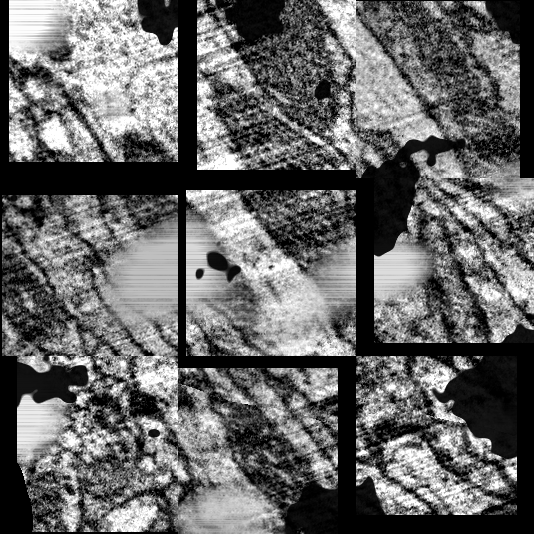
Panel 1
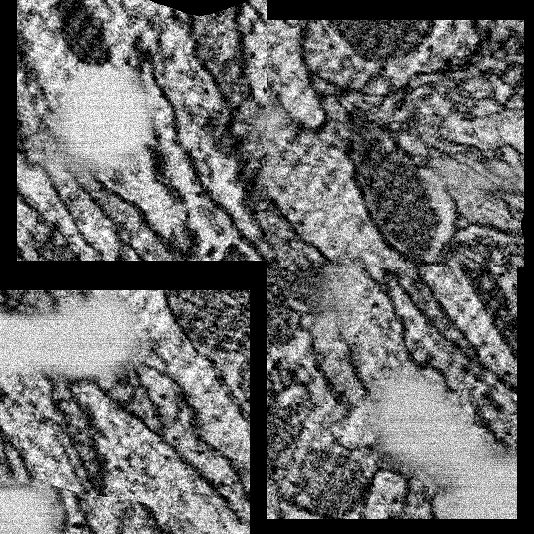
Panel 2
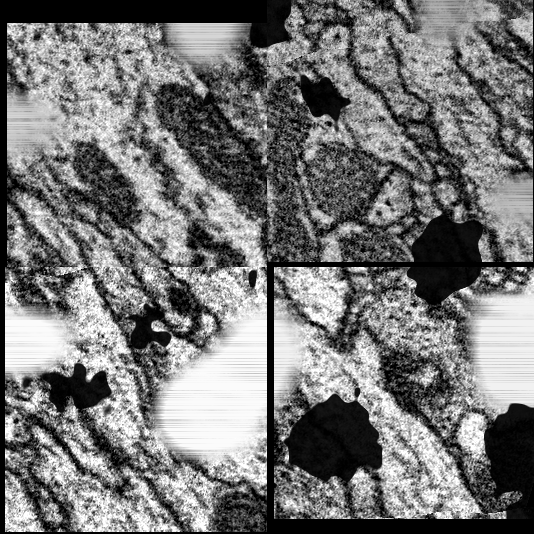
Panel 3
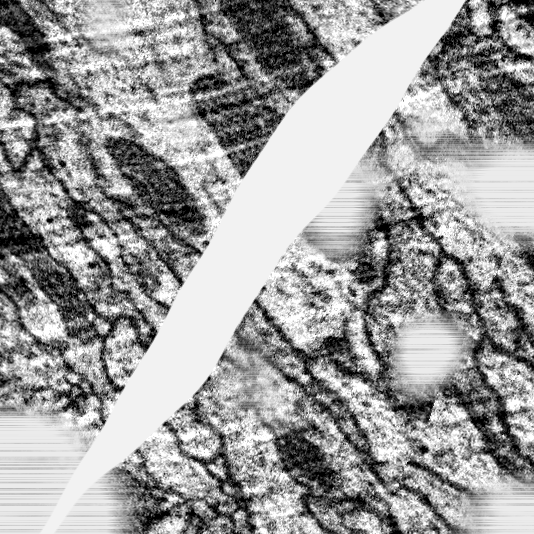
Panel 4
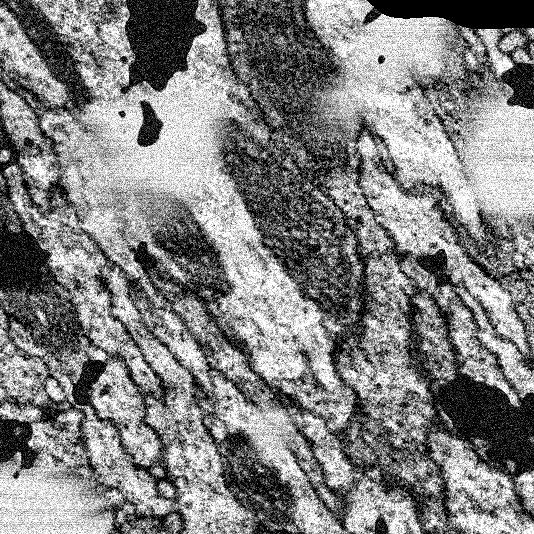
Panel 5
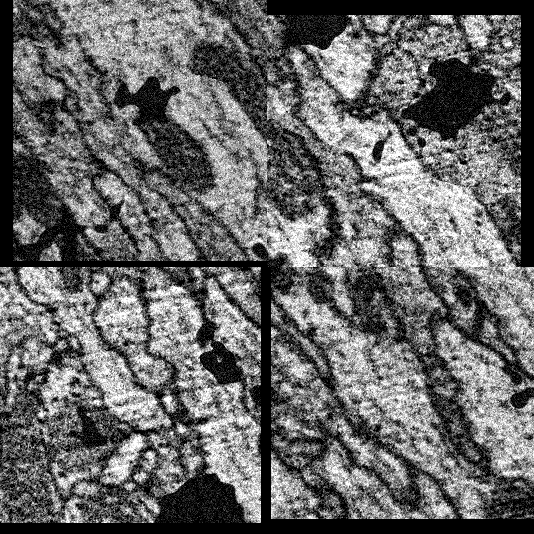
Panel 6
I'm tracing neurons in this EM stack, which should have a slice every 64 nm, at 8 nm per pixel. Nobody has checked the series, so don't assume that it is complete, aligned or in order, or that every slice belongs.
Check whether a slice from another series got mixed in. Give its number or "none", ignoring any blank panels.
none

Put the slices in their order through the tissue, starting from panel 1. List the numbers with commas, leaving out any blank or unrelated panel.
1, 5, 4, 6, 3, 2

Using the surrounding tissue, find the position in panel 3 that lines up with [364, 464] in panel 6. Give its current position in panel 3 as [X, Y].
[87, 474]

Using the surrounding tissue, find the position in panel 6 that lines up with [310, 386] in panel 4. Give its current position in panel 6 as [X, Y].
[287, 332]

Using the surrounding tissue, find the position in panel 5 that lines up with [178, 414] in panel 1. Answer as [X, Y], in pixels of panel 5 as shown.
[168, 433]

